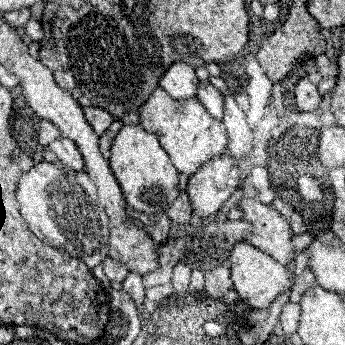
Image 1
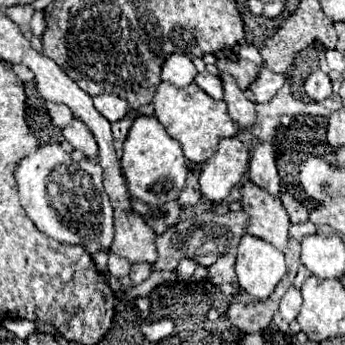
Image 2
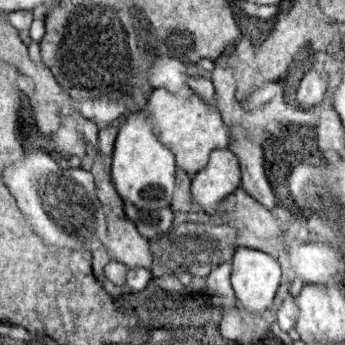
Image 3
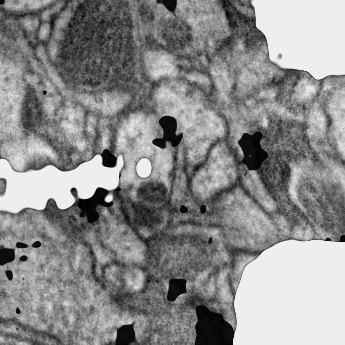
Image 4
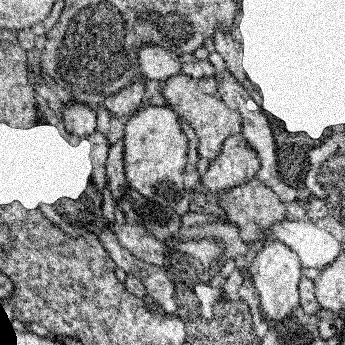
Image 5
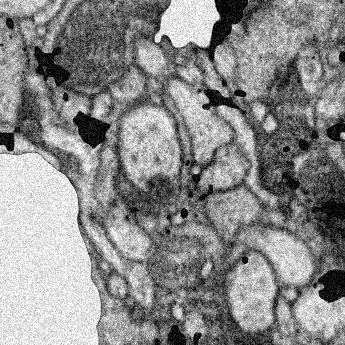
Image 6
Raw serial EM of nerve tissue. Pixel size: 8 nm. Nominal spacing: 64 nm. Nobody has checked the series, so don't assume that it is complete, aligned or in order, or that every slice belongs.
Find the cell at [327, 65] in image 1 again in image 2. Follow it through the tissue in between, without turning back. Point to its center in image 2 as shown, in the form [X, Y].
[336, 62]

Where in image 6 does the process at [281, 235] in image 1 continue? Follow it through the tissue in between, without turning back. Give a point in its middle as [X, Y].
[228, 211]

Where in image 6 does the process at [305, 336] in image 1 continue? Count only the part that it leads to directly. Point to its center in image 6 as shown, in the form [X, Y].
[325, 311]

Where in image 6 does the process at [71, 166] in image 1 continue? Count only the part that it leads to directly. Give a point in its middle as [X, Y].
[72, 107]

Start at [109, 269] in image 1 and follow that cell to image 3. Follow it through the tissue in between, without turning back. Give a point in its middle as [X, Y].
[117, 273]

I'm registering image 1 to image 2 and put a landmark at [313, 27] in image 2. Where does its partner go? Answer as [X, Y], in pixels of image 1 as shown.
[305, 30]

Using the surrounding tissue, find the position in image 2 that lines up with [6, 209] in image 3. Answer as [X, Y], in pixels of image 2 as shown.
[7, 197]

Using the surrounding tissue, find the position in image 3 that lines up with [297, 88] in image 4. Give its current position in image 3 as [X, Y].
[304, 84]

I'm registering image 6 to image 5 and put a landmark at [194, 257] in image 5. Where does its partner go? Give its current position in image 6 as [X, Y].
[178, 256]

